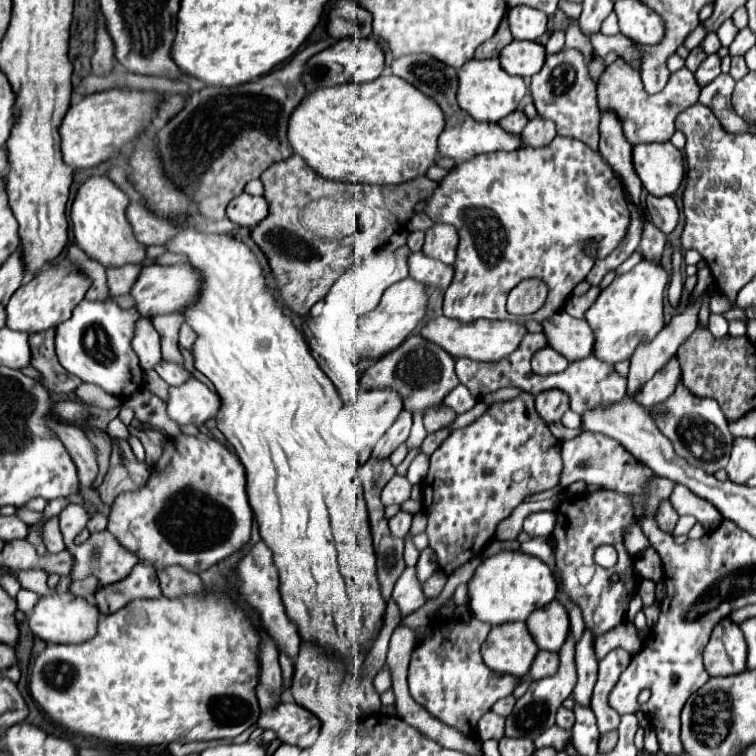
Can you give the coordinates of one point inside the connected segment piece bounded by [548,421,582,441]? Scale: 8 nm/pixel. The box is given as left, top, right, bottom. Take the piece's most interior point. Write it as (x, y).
(562, 433)

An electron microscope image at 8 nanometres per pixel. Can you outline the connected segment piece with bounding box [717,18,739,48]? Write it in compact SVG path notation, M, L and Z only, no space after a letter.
M727 18L723 24L721 24L721 28L717 30L717 34L719 34L719 40L721 40L721 44L723 44L723 48L729 48L731 46L731 40L733 40L733 36L737 36L737 26L733 24L733 18Z

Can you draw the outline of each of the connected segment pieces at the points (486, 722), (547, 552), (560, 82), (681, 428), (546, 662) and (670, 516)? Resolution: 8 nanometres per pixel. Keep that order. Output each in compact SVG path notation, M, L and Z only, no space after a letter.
M487 712L481 720L479 720L479 738L485 742L485 740L501 740L501 736L505 736L505 718L493 714L493 712Z
M533 538L529 542L523 542L521 550L527 552L527 554L537 556L539 560L543 560L551 568L551 572L553 572L553 576L557 580L557 586L561 586L561 580L557 578L557 570L555 570L555 562L553 562L553 552L551 552L553 550L553 542L551 542L551 538Z
M563 48L557 54L549 54L543 70L531 78L533 102L539 116L549 118L557 124L559 136L569 136L585 142L589 148L597 150L599 142L599 108L595 82L589 76L587 62L577 48Z
M679 384L671 398L651 408L651 418L673 442L675 452L689 464L699 466L709 474L715 474L717 470L727 466L729 450L733 448L733 436L729 432L729 422L715 400L693 396L683 384Z
M541 650L541 652L537 652L537 656L535 656L533 664L531 664L529 676L531 676L533 682L535 682L535 680L541 680L541 678L545 678L545 676L555 674L555 672L557 672L557 666L559 666L557 654L555 654L555 652L545 652L545 650Z
M665 498L665 500L657 506L655 518L657 518L657 526L659 526L659 528L675 528L679 516L677 516L677 512L673 510L669 498Z

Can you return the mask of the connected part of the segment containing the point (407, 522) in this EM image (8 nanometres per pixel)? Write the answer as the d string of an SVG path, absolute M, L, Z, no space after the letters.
M397 512L391 520L389 520L389 530L391 530L391 534L395 534L395 536L399 536L399 538L405 538L407 536L407 532L409 532L409 528L411 528L411 514L409 512Z

